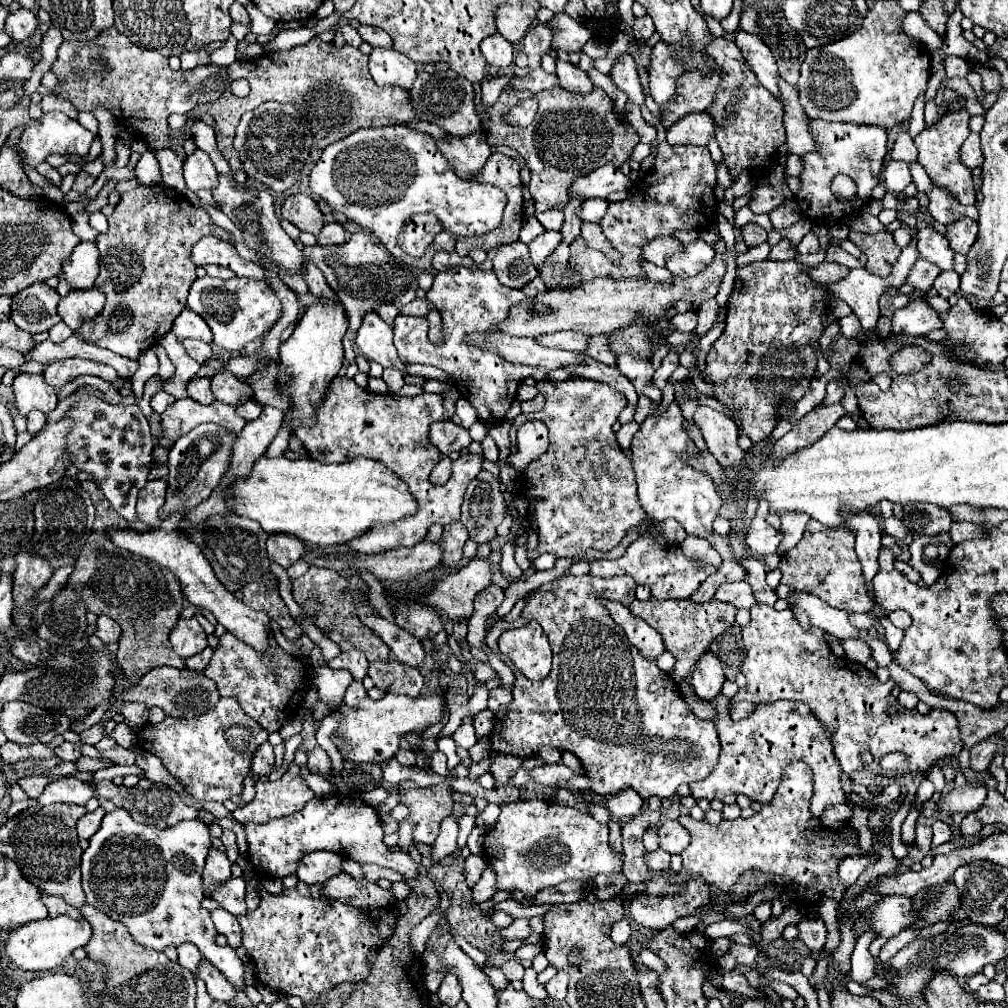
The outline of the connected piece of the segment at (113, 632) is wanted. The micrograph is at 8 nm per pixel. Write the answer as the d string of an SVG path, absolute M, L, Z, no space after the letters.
M99 616L97 618L97 630L93 632L103 644L109 644L109 642L117 642L119 640L119 634L121 634L121 628L115 620L111 620L109 616Z

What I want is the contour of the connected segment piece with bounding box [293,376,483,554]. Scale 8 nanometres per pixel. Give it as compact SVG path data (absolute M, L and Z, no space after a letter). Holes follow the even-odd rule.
M333 378L327 386L325 400L317 404L315 422L311 426L301 426L293 434L303 442L307 454L321 464L345 462L355 456L365 456L377 460L391 468L407 486L417 500L417 512L413 516L401 518L391 524L375 524L365 534L353 538L345 546L359 554L379 554L391 548L409 548L419 544L431 524L439 522L447 526L451 520L459 518L459 508L463 504L463 494L469 482L481 472L483 458L479 454L463 454L453 460L453 474L447 484L433 486L427 476L433 466L441 460L439 448L429 438L429 428L433 422L443 422L445 408L441 394L421 392L415 398L395 396L395 394L371 394L359 388L351 378ZM319 424L319 426L317 426Z

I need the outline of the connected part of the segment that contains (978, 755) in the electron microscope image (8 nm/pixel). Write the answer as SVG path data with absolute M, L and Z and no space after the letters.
M993 734L993 736L981 740L979 744L975 744L975 746L971 748L971 768L973 768L975 772L987 770L987 768L989 768L989 762L991 762L993 756L995 756L995 752L997 752L1003 744L1005 744L1005 740L1003 740L1001 736L997 736L997 734Z

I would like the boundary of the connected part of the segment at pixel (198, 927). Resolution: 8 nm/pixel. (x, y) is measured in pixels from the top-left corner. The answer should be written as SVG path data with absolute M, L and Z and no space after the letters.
M115 808L111 814L103 816L101 828L83 852L83 890L87 902L109 918L125 924L137 944L163 952L169 946L179 948L191 942L223 972L237 992L243 992L243 962L233 948L215 944L217 930L213 928L209 912L201 908L201 872L209 850L209 828L201 820L185 820L173 828L159 830L155 826L137 824L127 810Z

